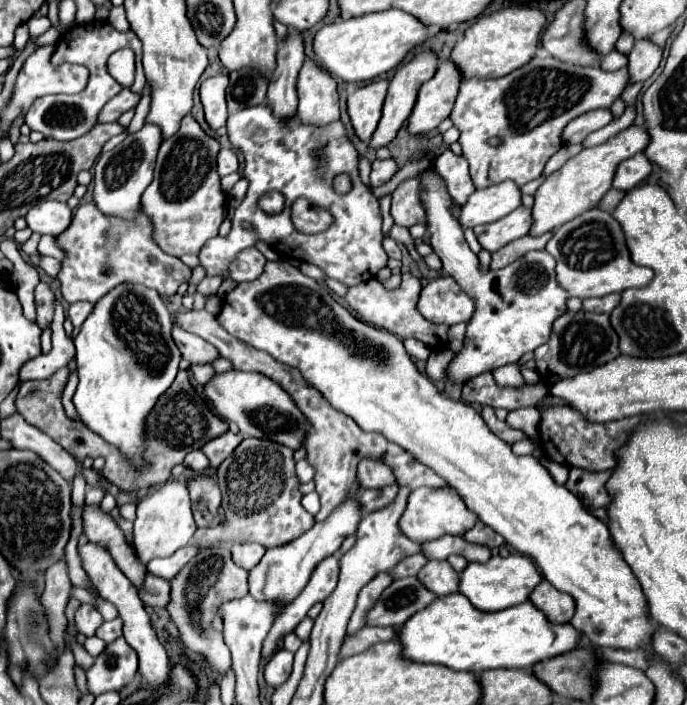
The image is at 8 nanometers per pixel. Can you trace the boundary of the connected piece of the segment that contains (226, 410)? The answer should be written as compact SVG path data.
M224 371L216 373L206 385L204 395L214 407L214 413L222 417L224 421L232 421L238 425L240 433L246 437L258 437L258 439L270 439L276 443L282 443L290 449L300 449L302 441L306 437L306 429L310 427L306 417L300 413L292 397L282 391L282 387L262 373L256 371Z

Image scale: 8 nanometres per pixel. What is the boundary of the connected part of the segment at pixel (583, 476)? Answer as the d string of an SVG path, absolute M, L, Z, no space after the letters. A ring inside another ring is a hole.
M570 469L570 477L566 481L566 489L572 491L586 509L606 507L610 503L610 495L604 489L612 471L604 473L586 473L582 469Z

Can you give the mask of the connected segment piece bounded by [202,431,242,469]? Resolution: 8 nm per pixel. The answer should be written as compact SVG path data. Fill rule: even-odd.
M228 431L226 435L220 435L220 437L212 439L212 441L208 441L208 443L202 447L202 451L204 451L204 455L206 455L208 461L210 461L210 467L212 467L212 469L218 469L218 465L220 465L226 457L232 455L232 451L236 449L236 445L238 445L240 441L242 441L242 435L236 435L236 433L232 433L232 431Z

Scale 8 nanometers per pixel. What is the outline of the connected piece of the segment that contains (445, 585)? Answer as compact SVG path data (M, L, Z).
M428 561L418 573L418 579L436 595L450 595L458 591L458 575L448 561Z

